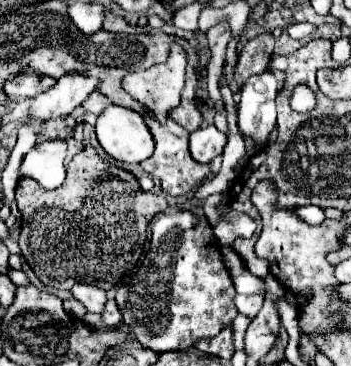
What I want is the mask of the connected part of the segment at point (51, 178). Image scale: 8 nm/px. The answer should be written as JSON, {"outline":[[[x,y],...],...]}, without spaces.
{"outline":[[[65,141],[37,143],[21,161],[19,177],[31,177],[47,189],[57,189],[65,181]]]}

